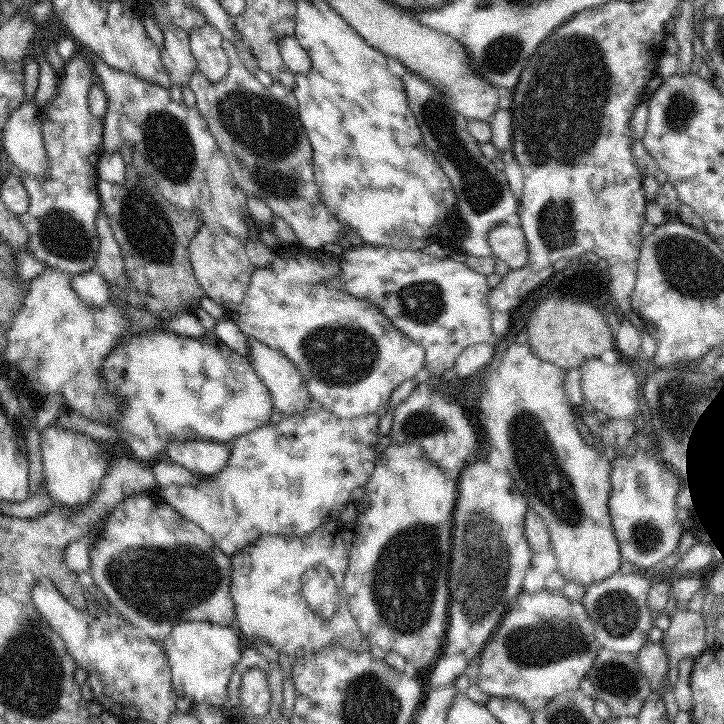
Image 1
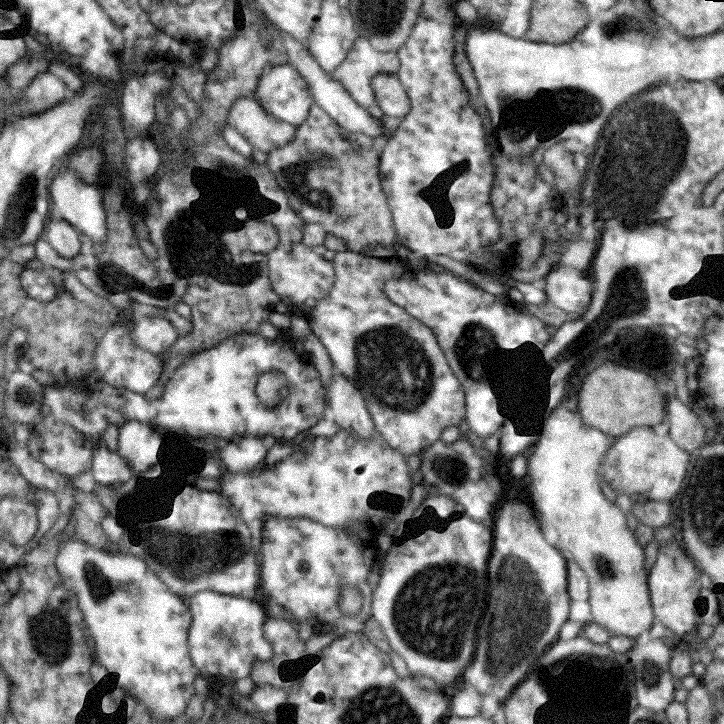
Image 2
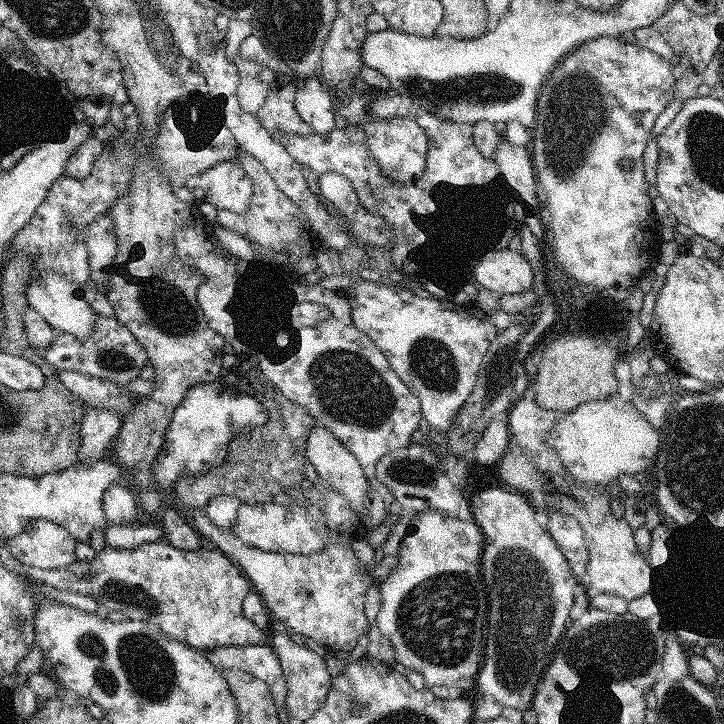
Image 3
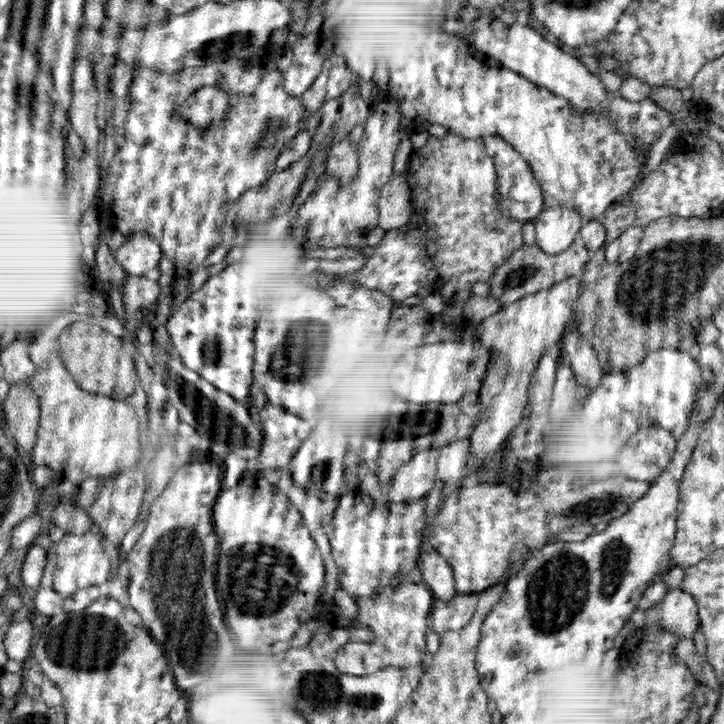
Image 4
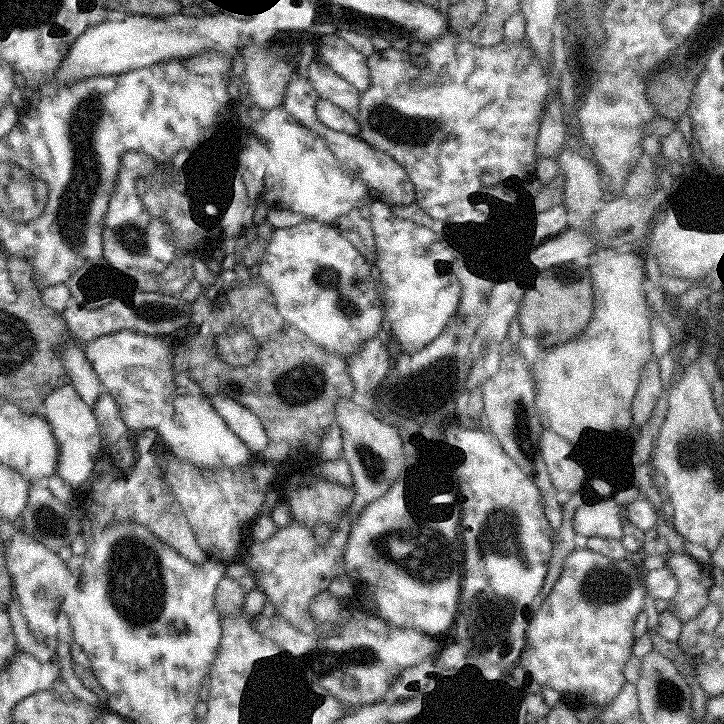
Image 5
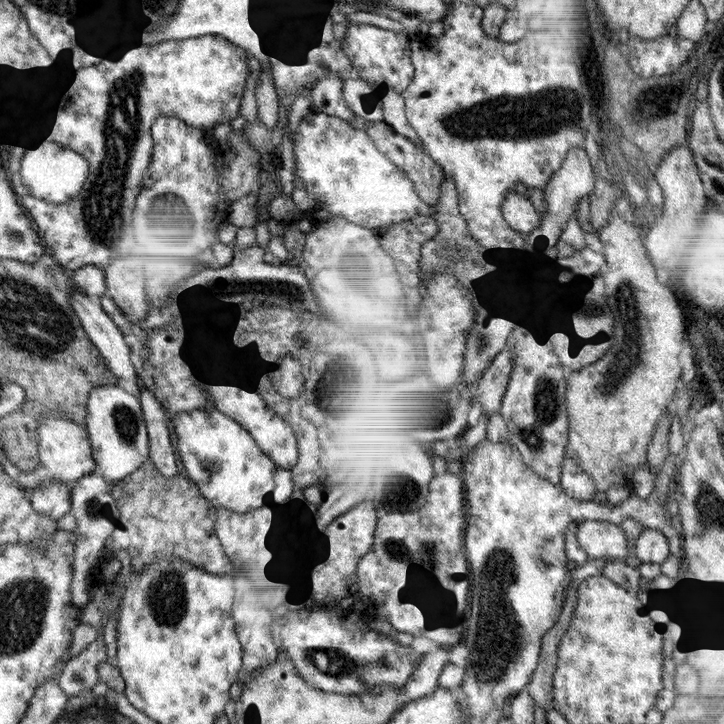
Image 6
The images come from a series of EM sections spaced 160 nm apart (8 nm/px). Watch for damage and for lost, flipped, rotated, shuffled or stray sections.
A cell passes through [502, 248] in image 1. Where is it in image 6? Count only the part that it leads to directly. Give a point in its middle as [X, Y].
[517, 210]

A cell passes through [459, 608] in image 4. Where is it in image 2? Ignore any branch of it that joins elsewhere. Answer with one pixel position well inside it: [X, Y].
[227, 637]

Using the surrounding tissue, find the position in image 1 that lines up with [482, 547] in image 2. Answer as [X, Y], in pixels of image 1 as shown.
[439, 491]

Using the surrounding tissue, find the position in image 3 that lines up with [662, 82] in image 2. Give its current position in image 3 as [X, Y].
[582, 46]

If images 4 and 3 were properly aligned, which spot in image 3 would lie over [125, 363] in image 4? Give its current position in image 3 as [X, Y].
[538, 377]

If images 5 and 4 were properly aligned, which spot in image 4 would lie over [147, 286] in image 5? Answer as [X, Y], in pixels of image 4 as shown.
[502, 256]

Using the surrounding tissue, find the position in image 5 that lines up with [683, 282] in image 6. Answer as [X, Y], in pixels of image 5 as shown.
[652, 237]

